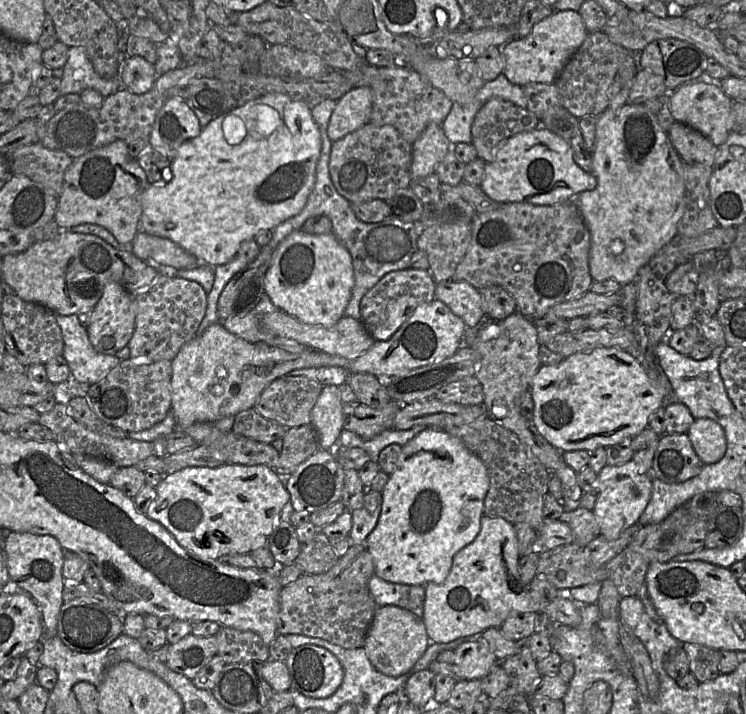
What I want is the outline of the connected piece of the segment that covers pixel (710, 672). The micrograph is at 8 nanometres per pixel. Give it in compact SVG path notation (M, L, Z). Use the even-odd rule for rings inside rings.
M682 643L682 648L689 659L690 673L699 683L713 680L720 674L718 650L695 643Z

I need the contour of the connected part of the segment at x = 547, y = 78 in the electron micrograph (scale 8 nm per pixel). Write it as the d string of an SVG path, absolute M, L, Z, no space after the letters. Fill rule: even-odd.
M554 11L535 24L524 37L515 37L502 46L504 58L503 74L515 85L529 83L555 83L567 62L580 48L588 32L578 11Z

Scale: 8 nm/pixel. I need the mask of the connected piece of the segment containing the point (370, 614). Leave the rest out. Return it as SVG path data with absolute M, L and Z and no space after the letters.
M328 574L302 575L282 587L277 623L279 635L304 635L321 638L345 649L364 646L365 636L379 608L368 588L347 591L338 577Z

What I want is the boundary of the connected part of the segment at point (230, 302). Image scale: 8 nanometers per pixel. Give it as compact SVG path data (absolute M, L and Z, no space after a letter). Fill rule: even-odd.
M261 247L257 257L226 284L218 301L219 322L247 315L266 295L264 277L273 257L274 248Z

